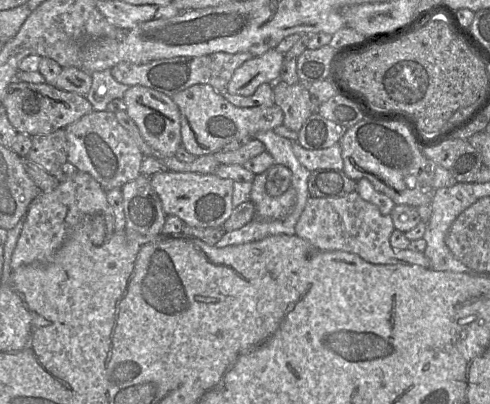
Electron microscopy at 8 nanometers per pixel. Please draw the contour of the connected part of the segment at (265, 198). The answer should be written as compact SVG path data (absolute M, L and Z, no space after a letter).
M267 171L255 174L250 192L250 201L255 207L256 220L282 220L289 216L296 204L296 191L290 186L278 197L269 196L265 190Z

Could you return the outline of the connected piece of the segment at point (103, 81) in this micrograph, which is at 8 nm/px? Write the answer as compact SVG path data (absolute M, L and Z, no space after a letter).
M110 69L95 71L91 74L91 87L86 94L93 110L105 111L107 104L113 99L122 99L125 91L130 87L117 82L111 75Z

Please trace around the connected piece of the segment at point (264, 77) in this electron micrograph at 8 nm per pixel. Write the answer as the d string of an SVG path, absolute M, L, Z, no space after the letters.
M270 49L245 61L233 73L226 91L232 95L250 96L263 83L278 81L284 54Z

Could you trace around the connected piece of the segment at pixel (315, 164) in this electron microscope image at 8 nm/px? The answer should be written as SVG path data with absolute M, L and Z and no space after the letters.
M292 141L292 150L297 160L309 171L343 170L343 159L339 143L326 149L308 150Z

